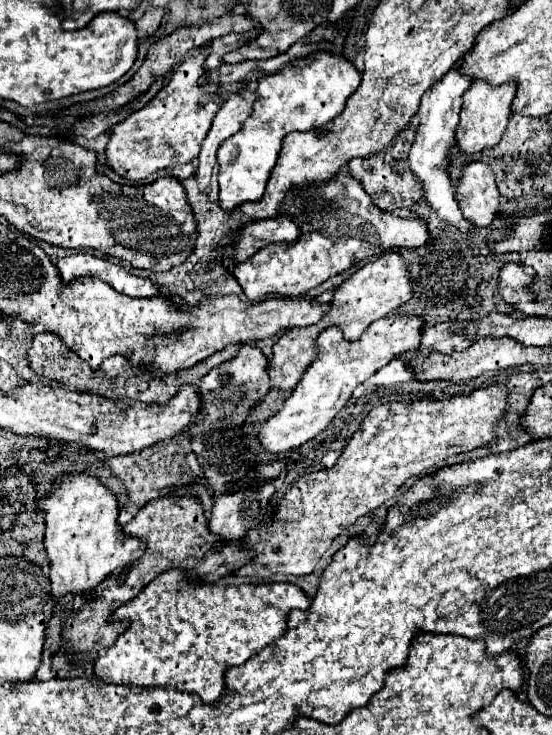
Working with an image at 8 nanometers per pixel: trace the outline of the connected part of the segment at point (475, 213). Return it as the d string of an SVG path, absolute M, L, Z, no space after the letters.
M485 162L467 164L455 188L455 198L471 224L489 226L499 212L499 190L495 186L493 168Z

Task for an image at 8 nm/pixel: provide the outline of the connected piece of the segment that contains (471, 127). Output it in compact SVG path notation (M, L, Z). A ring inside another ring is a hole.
M483 80L471 82L471 88L463 94L461 122L459 122L457 134L455 134L455 140L465 154L489 150L501 140L501 136L505 134L505 128L507 128L507 120L511 116L511 102L515 96L515 88L517 88L517 84L491 86L491 84L485 84Z

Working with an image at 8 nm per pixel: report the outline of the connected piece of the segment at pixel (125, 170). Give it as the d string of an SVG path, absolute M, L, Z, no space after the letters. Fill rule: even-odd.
M201 48L197 50L197 54L189 56L183 64L177 66L167 86L149 104L113 126L109 142L105 146L105 156L107 166L111 166L119 176L139 182L157 170L187 164L199 156L201 142L211 128L213 116L221 108L221 98L217 98L219 84L197 84L197 80L205 74L203 62L207 54L209 48ZM205 94L211 94L211 100L205 106L199 106L199 100Z

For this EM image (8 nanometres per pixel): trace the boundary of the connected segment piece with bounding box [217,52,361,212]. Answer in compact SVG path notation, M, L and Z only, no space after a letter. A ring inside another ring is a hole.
M315 52L301 66L287 64L279 74L259 76L257 100L241 130L227 138L217 152L219 162L219 206L233 212L245 202L261 200L265 184L277 162L281 142L292 131L322 128L345 108L347 98L357 90L361 74L343 56Z

